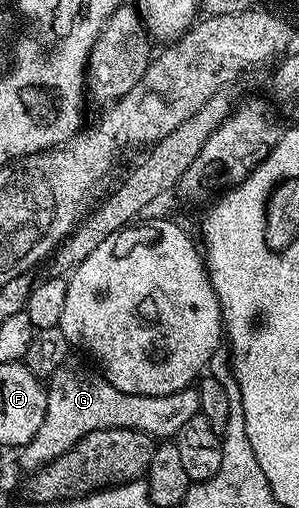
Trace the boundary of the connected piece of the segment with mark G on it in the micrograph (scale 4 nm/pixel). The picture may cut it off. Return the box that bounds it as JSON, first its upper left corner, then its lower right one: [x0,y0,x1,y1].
[17,364,200,470]

